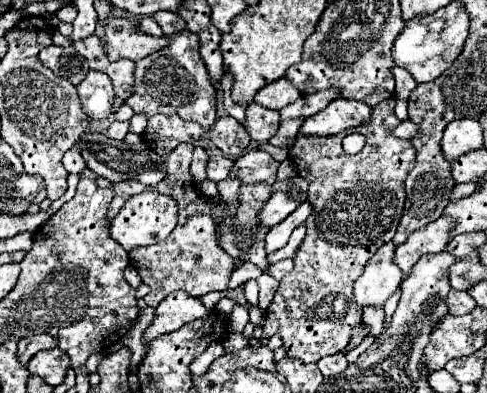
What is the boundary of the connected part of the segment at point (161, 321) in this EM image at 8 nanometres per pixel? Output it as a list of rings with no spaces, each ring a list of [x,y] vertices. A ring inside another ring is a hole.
[[[173,292],[155,308],[155,320],[145,332],[145,342],[149,344],[153,338],[173,332],[183,324],[205,318],[209,314],[213,314],[213,310],[207,308],[199,298],[193,298],[185,292]]]

